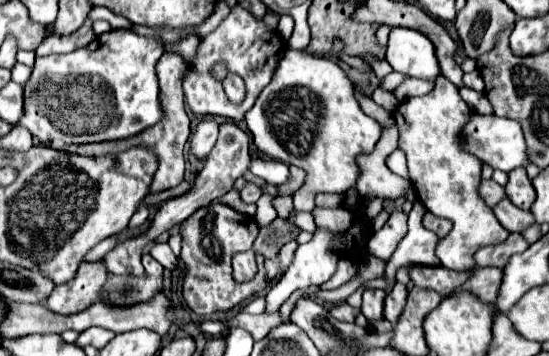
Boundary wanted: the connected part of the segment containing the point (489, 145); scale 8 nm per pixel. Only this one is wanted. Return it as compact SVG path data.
M472 114L470 122L462 130L462 144L464 144L464 150L466 152L478 156L484 164L490 164L492 168L498 168L502 172L510 172L514 168L528 166L530 164L522 128L518 126L518 122L514 122L510 118L498 118L494 114L492 116Z

